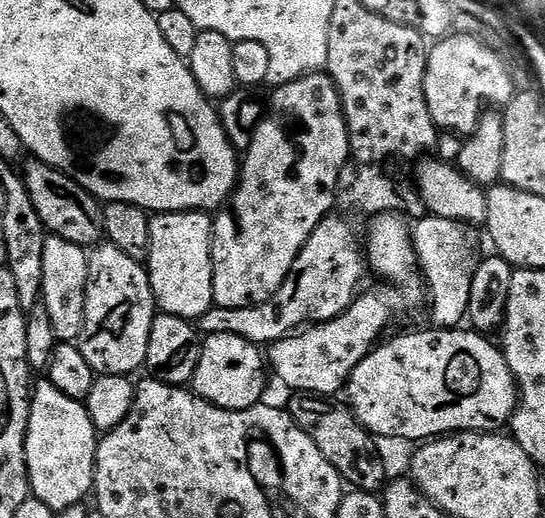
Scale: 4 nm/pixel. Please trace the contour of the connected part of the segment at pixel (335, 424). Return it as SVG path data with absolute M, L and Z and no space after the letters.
M292 392L289 412L299 424L301 431L317 443L317 451L335 465L340 477L352 490L360 493L378 494L389 480L387 465L379 454L376 438L367 432L367 428L357 420L346 404L338 405L335 399L319 397L315 393Z

